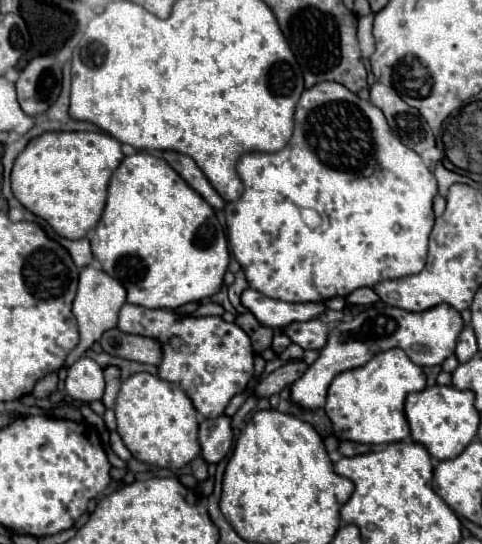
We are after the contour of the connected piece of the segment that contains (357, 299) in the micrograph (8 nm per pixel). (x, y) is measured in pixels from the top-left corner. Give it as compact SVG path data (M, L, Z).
M360 288L360 290L354 290L346 300L350 304L374 304L380 298L378 298L378 294L372 288Z

